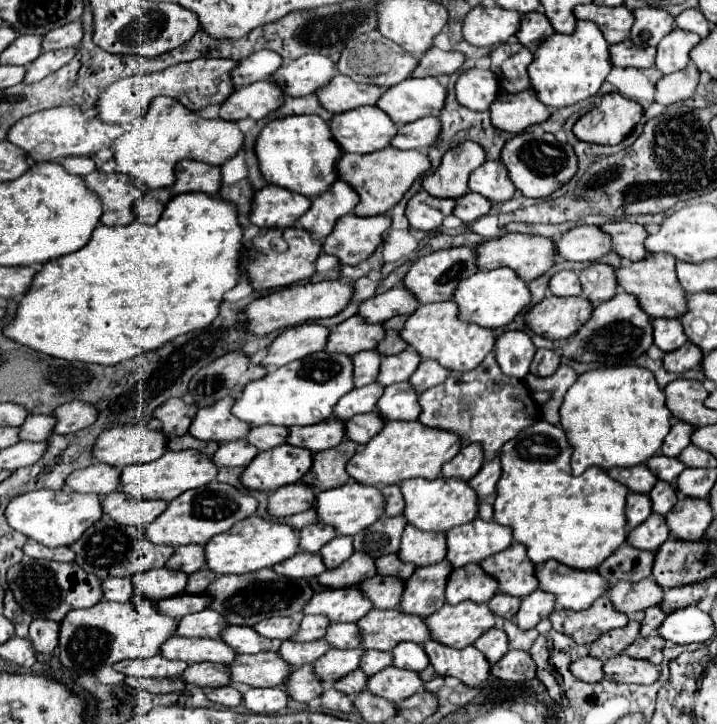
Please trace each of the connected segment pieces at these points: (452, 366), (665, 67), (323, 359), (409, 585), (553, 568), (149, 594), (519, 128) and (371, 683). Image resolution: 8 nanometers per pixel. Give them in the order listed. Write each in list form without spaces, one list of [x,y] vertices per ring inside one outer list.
[[[453,301],[421,305],[415,309],[413,315],[409,315],[409,319],[403,325],[403,329],[399,331],[399,335],[423,359],[433,359],[449,371],[471,371],[493,349],[495,333],[487,327],[481,327],[475,323],[465,323],[457,315],[459,315],[459,311],[457,311],[457,305]]]
[[[673,29],[669,35],[665,35],[657,47],[657,59],[655,67],[661,73],[675,73],[687,67],[690,61],[689,53],[697,43],[701,41],[699,35],[683,31],[683,29]]]
[[[319,351],[287,367],[279,367],[259,381],[249,383],[237,397],[231,413],[249,425],[313,425],[333,415],[333,405],[353,389],[351,357]]]
[[[447,561],[429,565],[429,567],[417,567],[415,573],[405,579],[405,589],[401,595],[399,611],[427,617],[435,613],[445,603],[445,585],[447,577],[451,573],[451,565]]]
[[[555,561],[541,563],[535,575],[539,579],[539,589],[555,595],[557,607],[573,611],[587,609],[611,585],[597,571],[575,571]]]
[[[151,569],[151,571],[143,571],[135,577],[131,577],[135,593],[143,599],[149,601],[157,601],[157,599],[165,599],[165,597],[173,597],[183,593],[185,583],[187,583],[187,575],[183,575],[183,571],[169,571],[169,569]]]
[[[535,91],[501,93],[491,105],[491,123],[507,133],[523,133],[531,125],[547,121],[551,109],[539,103]]]
[[[385,667],[383,671],[367,679],[367,691],[391,703],[399,703],[401,699],[411,697],[421,685],[423,681],[415,671],[405,671],[395,667]]]

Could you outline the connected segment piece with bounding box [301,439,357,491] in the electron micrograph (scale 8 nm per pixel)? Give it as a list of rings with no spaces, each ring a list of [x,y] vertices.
[[[345,439],[337,447],[315,453],[313,455],[313,465],[301,481],[319,489],[319,491],[335,489],[335,487],[345,485],[351,479],[345,471],[345,465],[355,451],[357,451],[357,445],[353,441]]]

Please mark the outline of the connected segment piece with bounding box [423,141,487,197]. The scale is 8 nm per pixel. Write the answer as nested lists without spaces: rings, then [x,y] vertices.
[[[463,143],[443,155],[439,169],[423,179],[423,189],[433,197],[457,197],[447,193],[469,193],[467,179],[471,171],[487,161],[479,143]]]

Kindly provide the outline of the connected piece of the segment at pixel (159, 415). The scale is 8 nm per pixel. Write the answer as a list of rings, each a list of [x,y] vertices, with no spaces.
[[[167,399],[163,405],[159,405],[153,411],[153,417],[161,423],[161,433],[171,437],[173,433],[185,435],[195,413],[197,413],[197,407],[191,401]]]

